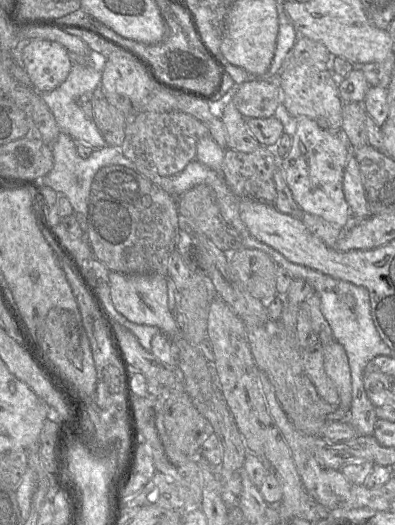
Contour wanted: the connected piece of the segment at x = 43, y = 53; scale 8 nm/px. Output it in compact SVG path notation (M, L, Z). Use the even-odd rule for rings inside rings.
M32 40L22 52L24 69L39 93L56 89L67 78L73 60L59 43Z

